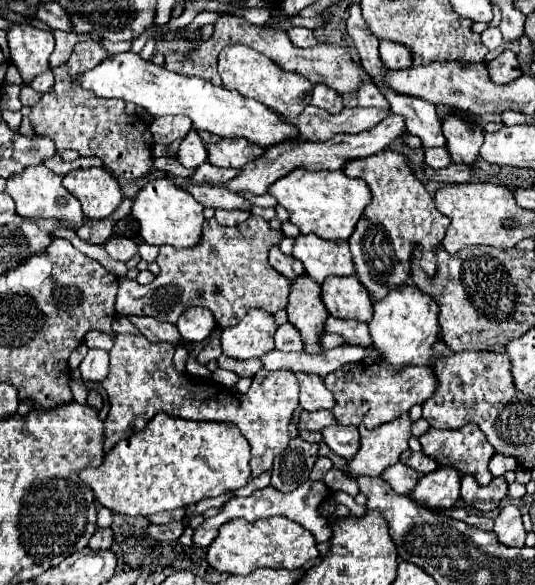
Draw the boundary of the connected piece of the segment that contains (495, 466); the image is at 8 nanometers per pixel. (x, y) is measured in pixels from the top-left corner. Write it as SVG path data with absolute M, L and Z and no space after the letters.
M494 454L490 460L490 472L492 476L502 476L508 470L516 470L518 462L512 456L504 456L504 454Z

